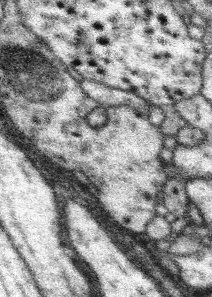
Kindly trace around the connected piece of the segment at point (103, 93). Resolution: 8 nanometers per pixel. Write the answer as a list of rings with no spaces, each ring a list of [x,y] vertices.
[[[87,79],[80,82],[82,89],[86,92],[86,95],[98,102],[102,107],[116,107],[117,105],[129,105],[130,107],[150,107],[152,106],[149,101],[138,97],[134,92],[122,91],[121,89],[114,89],[108,87],[103,83],[96,81],[88,81]]]

